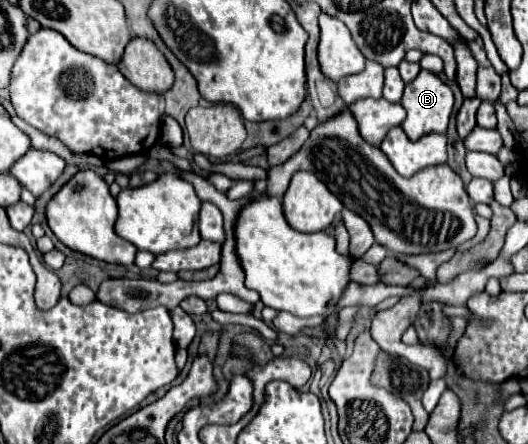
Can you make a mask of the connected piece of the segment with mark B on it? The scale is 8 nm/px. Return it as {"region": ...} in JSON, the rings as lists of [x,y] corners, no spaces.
{"region":[[[421,70],[419,76],[411,84],[405,84],[401,104],[407,110],[407,118],[403,120],[401,128],[409,136],[409,140],[419,140],[423,134],[429,134],[429,132],[439,132],[439,134],[447,132],[449,116],[453,110],[453,92],[449,86],[445,86],[439,80],[437,74],[429,70]]]}

